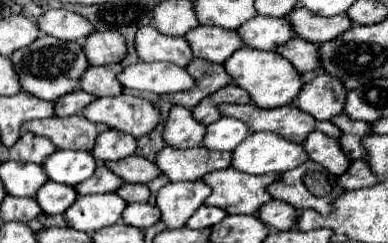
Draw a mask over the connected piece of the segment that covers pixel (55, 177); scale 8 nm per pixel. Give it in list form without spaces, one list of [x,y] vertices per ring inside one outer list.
[[[57,151],[47,157],[43,169],[51,181],[65,185],[79,185],[95,173],[97,161],[91,151]]]

